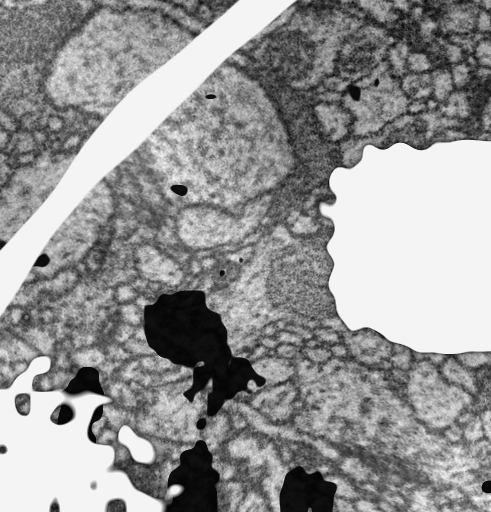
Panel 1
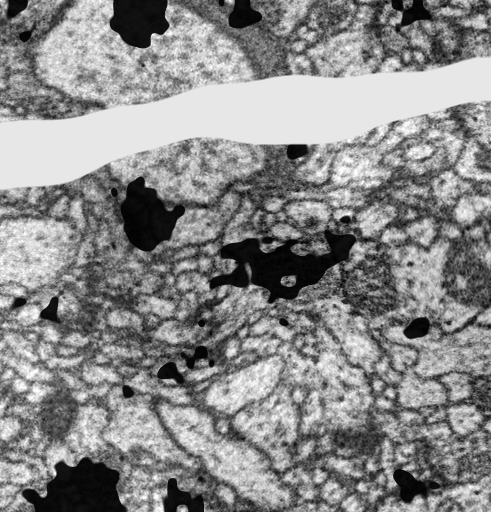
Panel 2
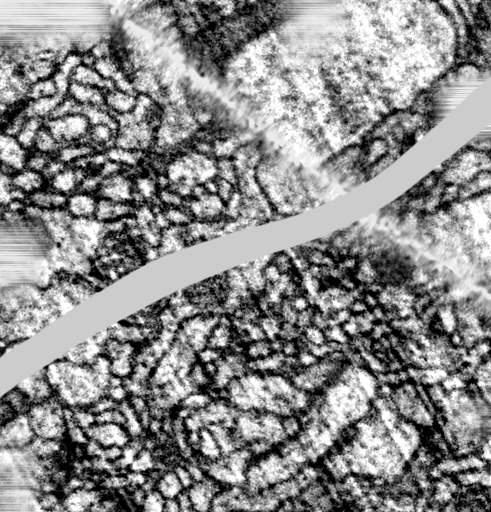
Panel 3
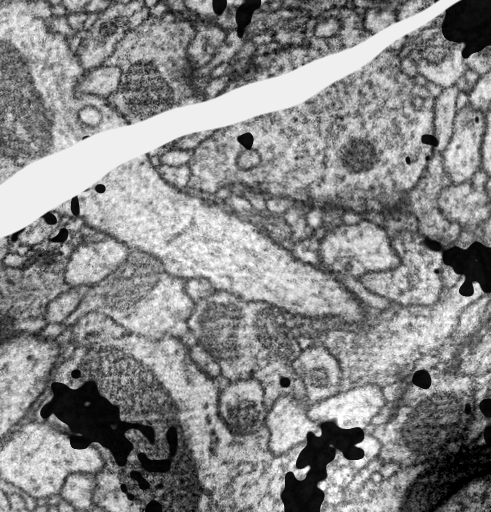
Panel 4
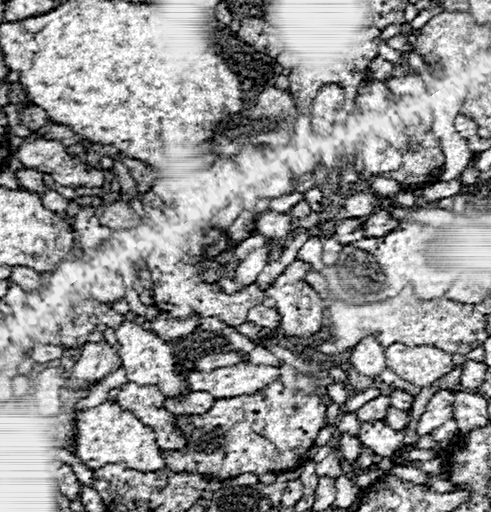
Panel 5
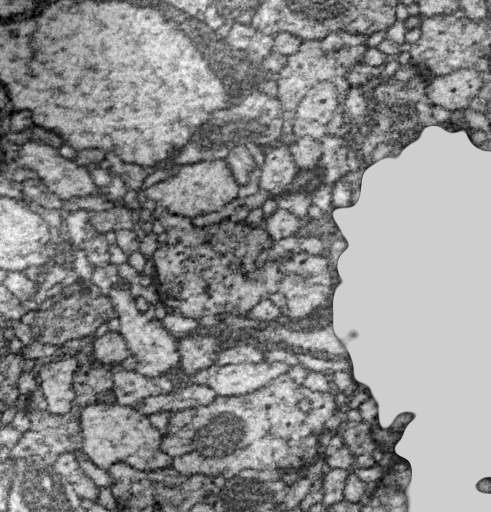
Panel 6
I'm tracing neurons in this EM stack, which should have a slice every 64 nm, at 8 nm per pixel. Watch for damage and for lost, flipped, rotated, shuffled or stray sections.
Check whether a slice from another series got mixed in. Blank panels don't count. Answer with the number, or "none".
4

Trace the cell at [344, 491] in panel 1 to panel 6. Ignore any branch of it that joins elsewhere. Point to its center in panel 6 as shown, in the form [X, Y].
[341, 460]

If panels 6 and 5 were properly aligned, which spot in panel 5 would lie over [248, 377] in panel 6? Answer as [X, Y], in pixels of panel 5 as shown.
[240, 381]

